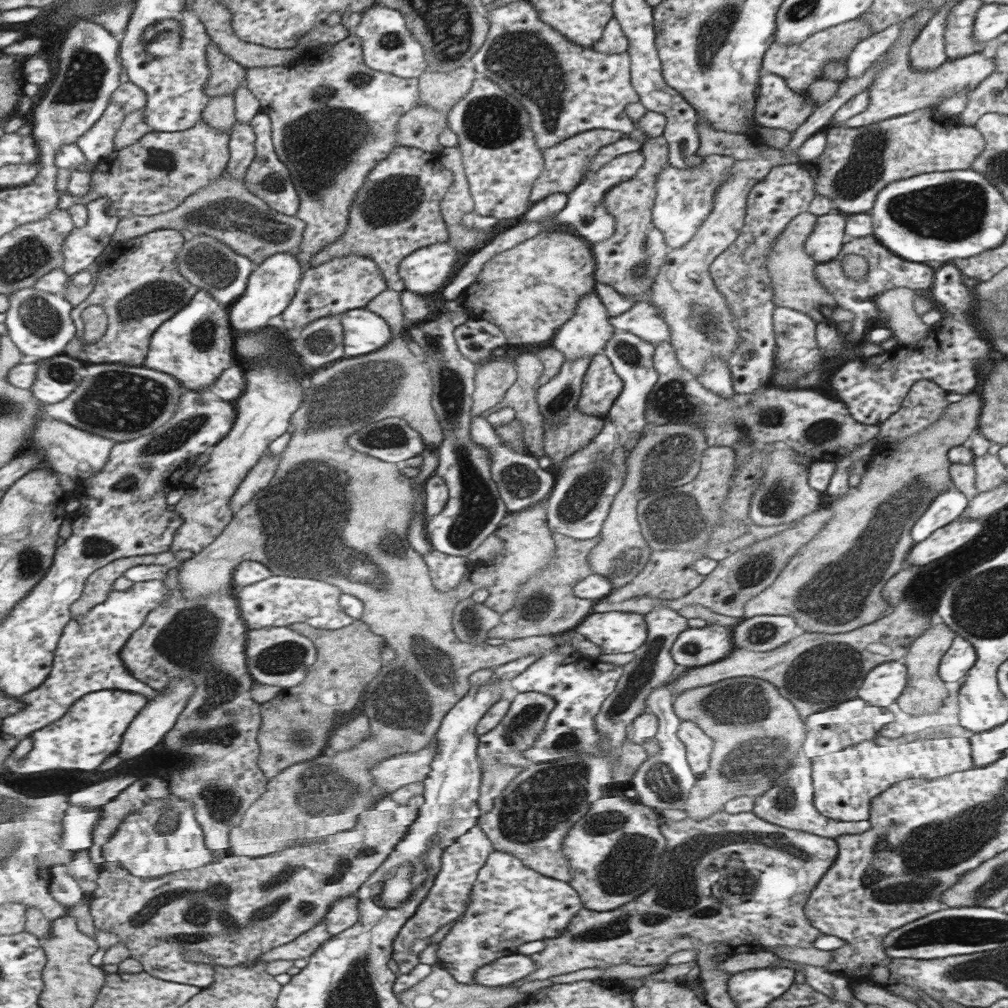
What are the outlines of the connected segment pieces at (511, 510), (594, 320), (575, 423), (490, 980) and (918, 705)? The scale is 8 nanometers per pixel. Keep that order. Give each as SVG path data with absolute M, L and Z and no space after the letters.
M471 416L471 436L473 442L477 446L483 446L491 452L491 460L493 460L493 482L497 482L499 486L499 494L501 500L505 502L507 514L515 514L521 510L527 510L539 502L545 502L545 498L549 496L549 492L553 490L553 474L551 470L541 470L537 466L537 460L531 456L523 456L523 454L515 454L511 452L511 448L501 446L493 434L493 428L487 424L487 418L481 416Z
M585 294L585 298L577 302L577 314L573 314L573 318L569 318L569 322L565 322L561 330L557 330L551 346L559 350L559 354L563 354L565 362L575 362L579 358L591 360L593 356L601 356L605 352L605 346L613 338L613 334L615 334L615 328L609 322L609 314L601 298L597 294Z
M577 410L569 414L569 418L563 420L559 430L553 430L543 434L543 450L549 460L553 460L553 470L555 466L563 464L569 454L575 454L577 450L585 448L601 430L603 418L593 418L593 416L583 416Z
M511 954L505 958L497 958L489 966L481 966L481 970L477 970L475 974L475 982L483 986L493 986L493 988L499 988L499 986L505 988L521 982L533 972L537 972L537 964L529 956Z
M939 622L939 624L933 624L929 630L925 630L921 638L913 642L913 646L909 648L909 654L905 656L905 666L909 666L909 688L905 690L905 694L901 694L901 702L899 702L901 712L909 716L933 714L937 712L941 702L947 698L947 690L943 682L939 680L939 676L935 674L937 674L937 664L941 664L939 660L943 660L945 652L951 648L953 638L955 638L955 632L943 622Z

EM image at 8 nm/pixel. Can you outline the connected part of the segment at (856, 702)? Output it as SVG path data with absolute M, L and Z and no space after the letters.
M853 698L849 702L841 702L833 708L821 710L811 714L809 718L805 716L805 726L809 726L813 730L813 738L821 738L823 746L801 746L801 752L805 752L805 758L815 758L815 756L823 756L825 752L837 752L837 750L845 750L849 746L855 746L857 742L867 742L877 738L879 730L895 720L895 714L891 714L887 708L877 708L877 706L869 706L865 700L861 698Z

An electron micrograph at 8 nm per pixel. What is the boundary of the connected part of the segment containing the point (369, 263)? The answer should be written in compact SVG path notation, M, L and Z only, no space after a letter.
M349 256L349 258L335 258L319 268L311 268L305 272L303 280L299 282L299 294L285 310L283 320L287 330L299 332L301 328L309 326L311 322L331 316L331 314L345 314L357 308L365 308L371 298L375 298L379 292L387 290L385 280L379 274L379 268L373 260L363 256Z

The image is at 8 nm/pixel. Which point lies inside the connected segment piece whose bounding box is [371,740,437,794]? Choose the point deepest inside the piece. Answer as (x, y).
(404, 769)

